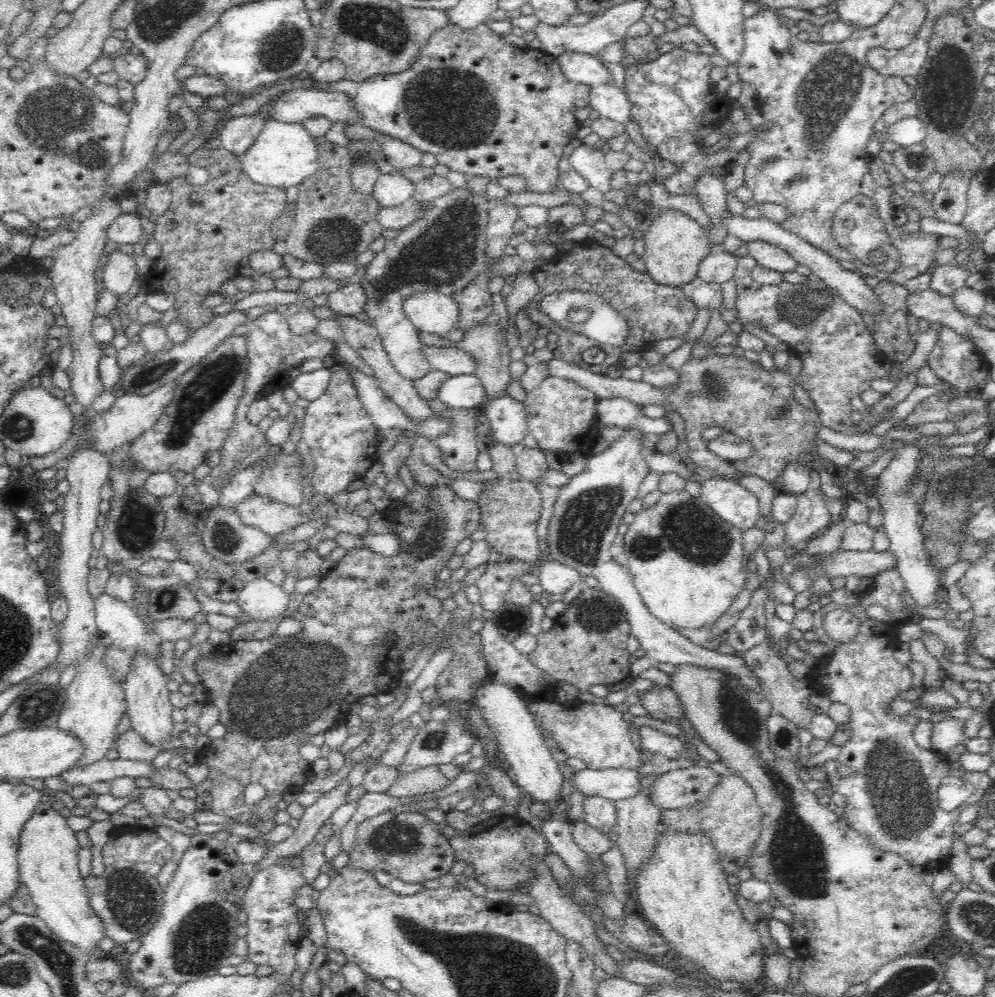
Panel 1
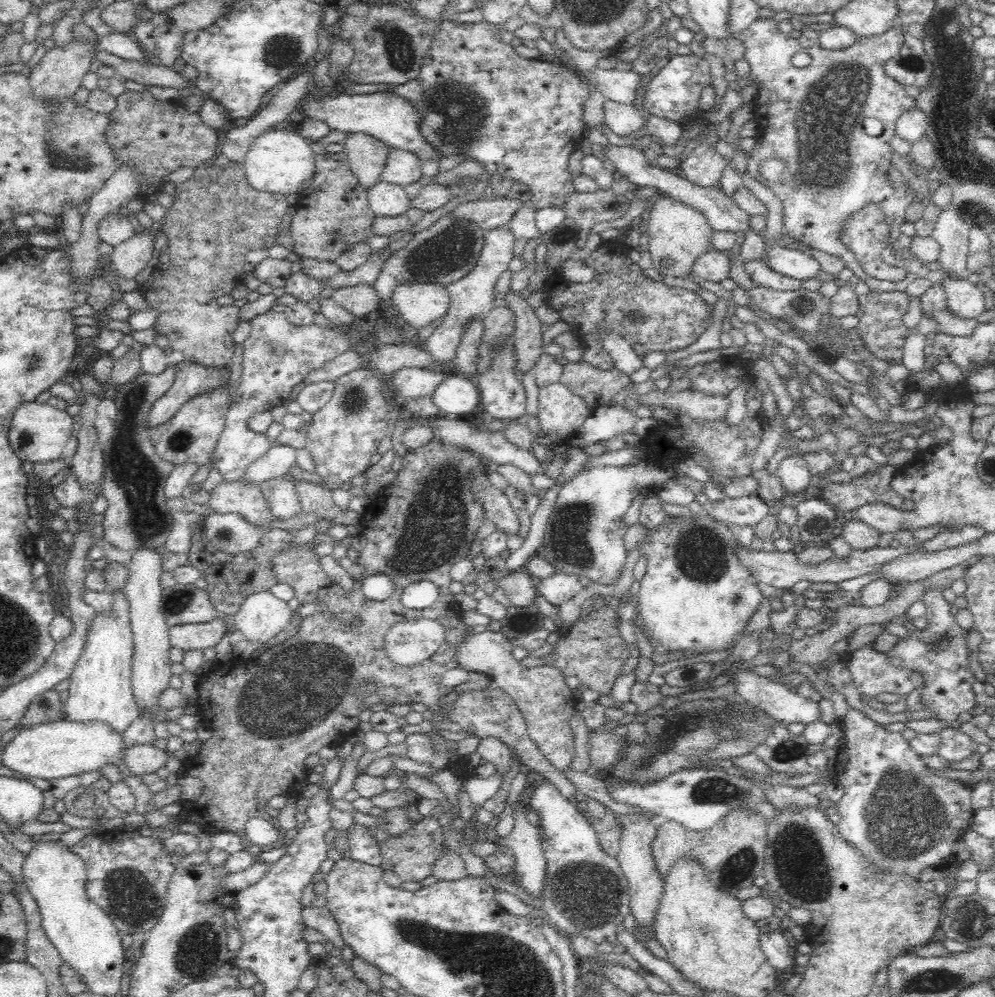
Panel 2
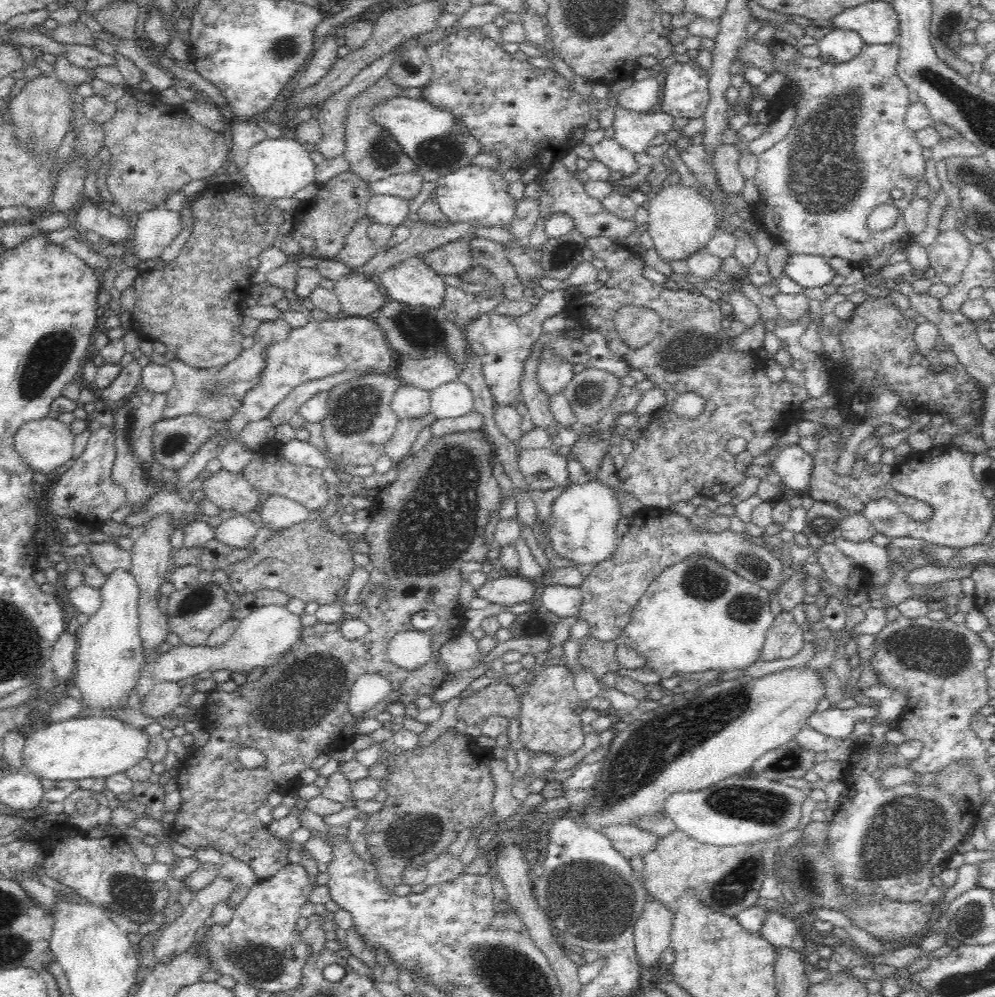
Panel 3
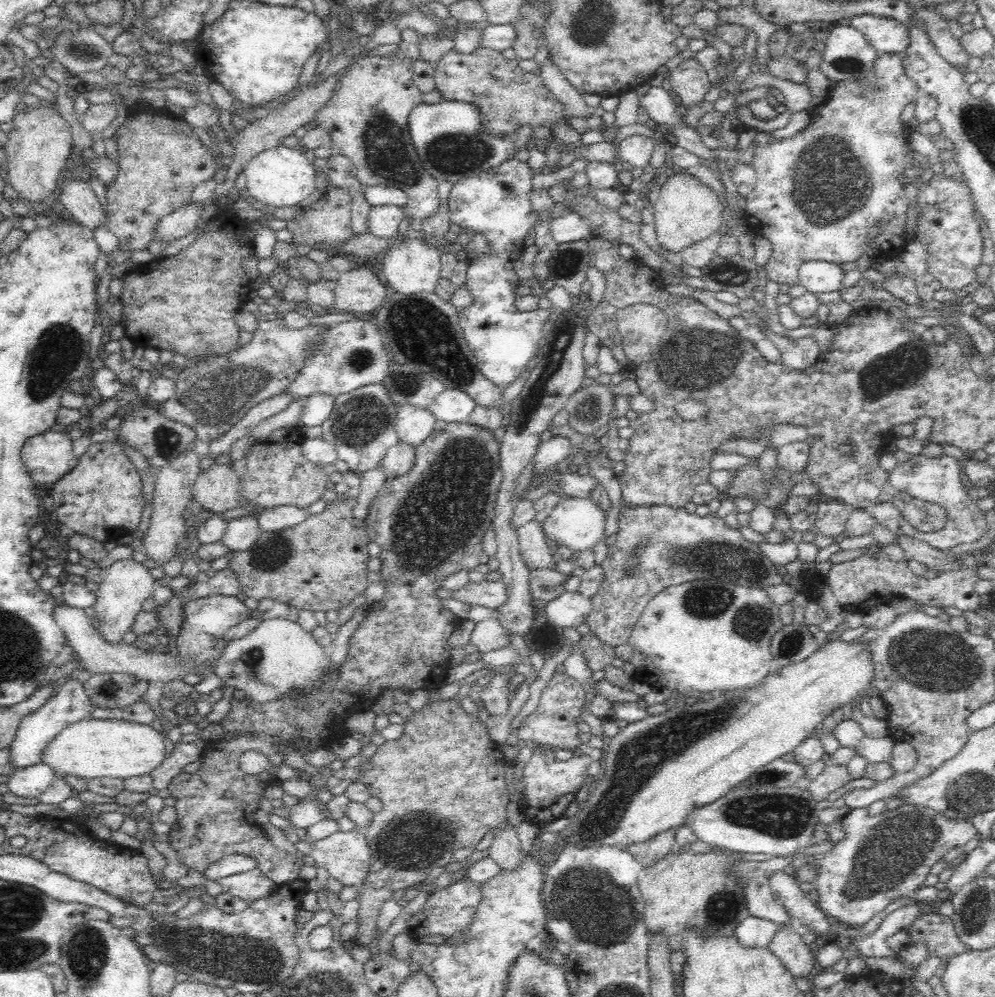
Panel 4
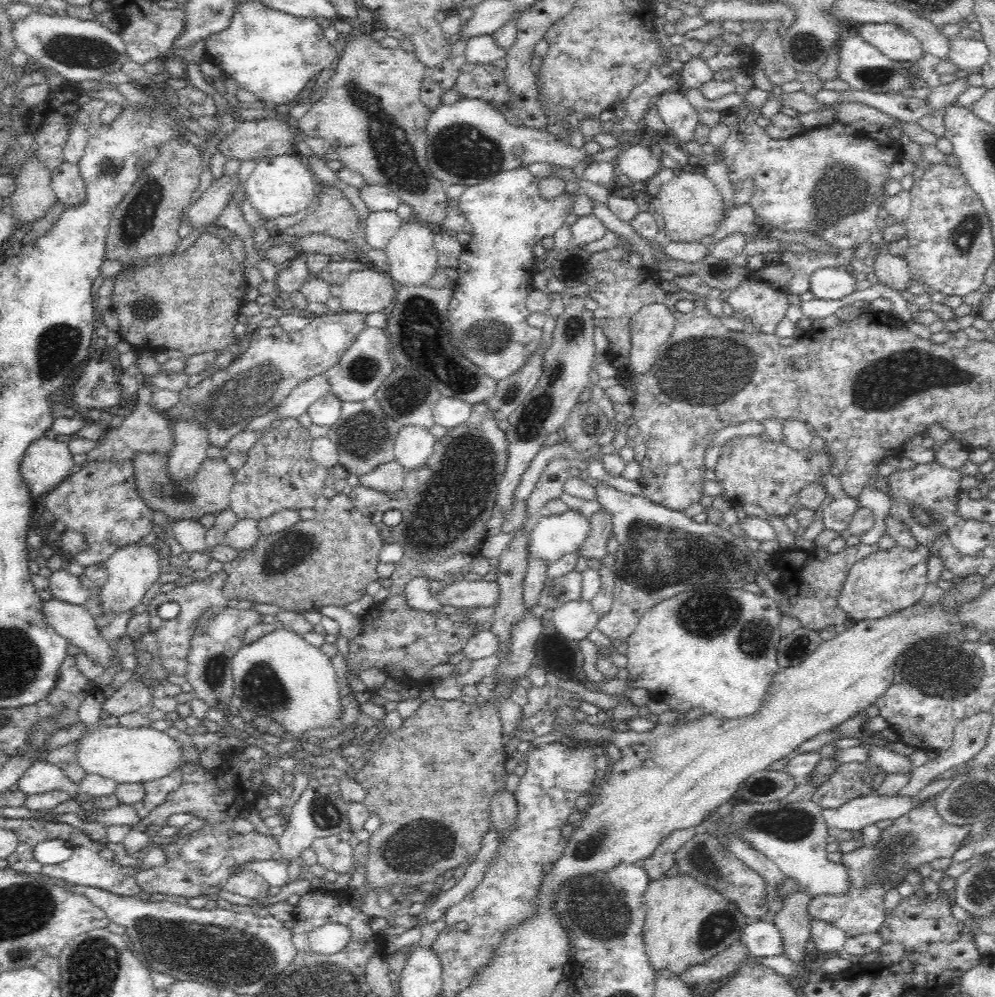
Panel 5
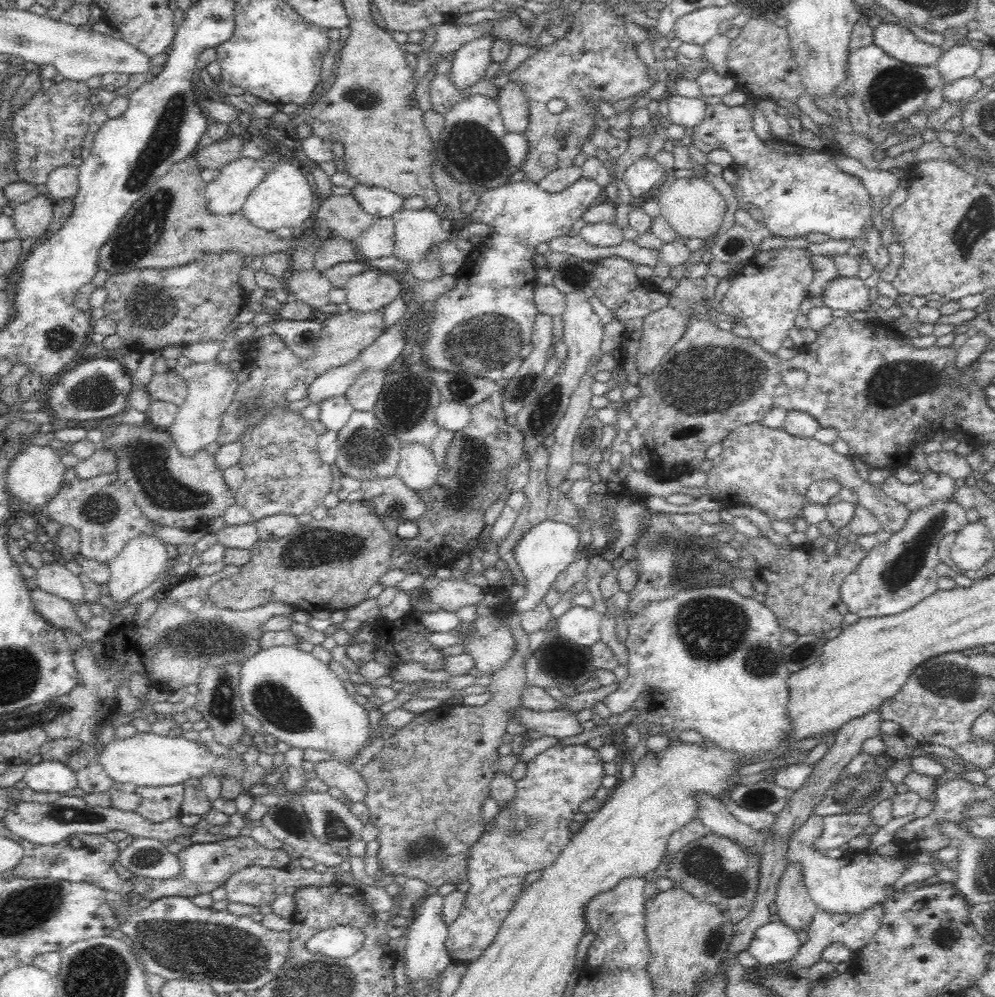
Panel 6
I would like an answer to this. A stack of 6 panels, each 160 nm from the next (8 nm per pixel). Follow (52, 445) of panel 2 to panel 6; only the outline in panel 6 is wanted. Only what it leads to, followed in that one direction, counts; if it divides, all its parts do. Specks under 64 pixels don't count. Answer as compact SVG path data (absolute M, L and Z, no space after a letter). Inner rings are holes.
M49 445L23 446L6 468L6 491L8 491L9 500L16 499L18 502L30 504L38 511L44 508L63 487L63 476L67 469L62 465L60 457Z

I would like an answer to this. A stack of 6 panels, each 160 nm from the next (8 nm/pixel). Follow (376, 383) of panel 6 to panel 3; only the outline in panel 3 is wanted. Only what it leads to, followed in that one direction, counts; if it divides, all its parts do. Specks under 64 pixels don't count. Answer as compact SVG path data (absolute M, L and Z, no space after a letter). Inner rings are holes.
M332 317L321 321L310 319L306 326L292 329L289 339L270 347L268 364L262 373L261 383L247 392L242 406L229 420L233 439L220 453L221 468L240 473L256 453L244 449L238 443L240 432L249 422L267 418L269 412L296 387L338 373L350 375L348 380L370 374L386 375L391 373L392 363L390 346L383 330L374 320L366 317Z

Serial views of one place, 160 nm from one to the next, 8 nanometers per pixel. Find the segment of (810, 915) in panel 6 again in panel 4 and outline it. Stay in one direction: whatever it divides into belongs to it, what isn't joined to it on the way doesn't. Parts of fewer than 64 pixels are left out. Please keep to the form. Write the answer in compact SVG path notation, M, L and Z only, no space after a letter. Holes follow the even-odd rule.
M793 920L778 925L769 946L770 952L777 956L784 968L794 976L811 979L814 970L815 954L804 941L800 926Z

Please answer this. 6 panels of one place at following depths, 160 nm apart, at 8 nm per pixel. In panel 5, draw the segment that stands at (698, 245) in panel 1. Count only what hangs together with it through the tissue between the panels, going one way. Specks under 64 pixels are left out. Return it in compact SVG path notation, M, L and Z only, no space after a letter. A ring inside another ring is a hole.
M695 166L684 169L657 192L659 211L666 223L668 240L698 243L704 236L712 236L724 220L725 207L719 190L701 169Z

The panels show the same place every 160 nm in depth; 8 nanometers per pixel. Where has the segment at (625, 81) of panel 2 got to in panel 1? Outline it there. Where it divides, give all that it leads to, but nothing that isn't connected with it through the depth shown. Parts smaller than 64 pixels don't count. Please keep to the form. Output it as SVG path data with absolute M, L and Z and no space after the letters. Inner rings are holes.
M568 52L557 56L566 79L589 88L614 84L614 79L603 62L589 54Z

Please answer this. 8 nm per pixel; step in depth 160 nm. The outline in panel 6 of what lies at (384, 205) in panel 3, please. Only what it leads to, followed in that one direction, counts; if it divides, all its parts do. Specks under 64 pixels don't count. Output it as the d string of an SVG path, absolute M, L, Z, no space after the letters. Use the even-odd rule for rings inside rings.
M379 218L372 228L360 235L356 244L364 262L388 258L394 254L395 230L391 218Z

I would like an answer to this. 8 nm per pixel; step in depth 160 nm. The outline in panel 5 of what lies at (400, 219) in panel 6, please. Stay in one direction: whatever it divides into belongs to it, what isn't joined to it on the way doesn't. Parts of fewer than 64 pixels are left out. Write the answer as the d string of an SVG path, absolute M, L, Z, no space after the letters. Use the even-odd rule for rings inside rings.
M412 218L401 223L400 229L396 231L388 246L383 250L389 264L387 274L392 280L412 286L420 286L420 284L426 284L430 280L437 264L435 251L435 234L437 231L439 231L438 227L418 223Z

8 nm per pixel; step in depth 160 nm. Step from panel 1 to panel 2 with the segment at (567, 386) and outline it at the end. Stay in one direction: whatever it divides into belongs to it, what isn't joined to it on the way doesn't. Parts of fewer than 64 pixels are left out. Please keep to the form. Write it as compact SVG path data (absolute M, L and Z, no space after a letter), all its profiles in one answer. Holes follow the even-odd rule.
M561 382L539 390L538 420L542 434L557 432L572 436L591 413L586 401Z

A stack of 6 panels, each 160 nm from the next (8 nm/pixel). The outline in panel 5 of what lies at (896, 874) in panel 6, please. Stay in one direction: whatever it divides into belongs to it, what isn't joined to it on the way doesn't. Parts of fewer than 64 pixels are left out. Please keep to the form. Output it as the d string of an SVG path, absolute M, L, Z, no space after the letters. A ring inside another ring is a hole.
M800 799L799 802L781 801L769 803L746 803L740 801L732 805L733 813L729 820L732 831L738 831L751 846L756 850L763 852L770 860L773 860L784 873L784 878L792 878L806 891L811 898L822 895L845 895L851 891L851 878L845 864L830 861L826 854L827 838L829 837L828 829L823 817L822 807L819 807L814 801Z

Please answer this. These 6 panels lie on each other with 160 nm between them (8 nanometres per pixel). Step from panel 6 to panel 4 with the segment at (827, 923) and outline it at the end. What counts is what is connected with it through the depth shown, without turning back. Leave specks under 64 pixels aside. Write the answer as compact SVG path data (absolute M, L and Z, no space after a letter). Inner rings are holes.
M902 805L892 812L884 811L874 817L868 815L865 808L852 809L841 823L846 838L827 853L814 855L808 864L819 862L817 887L814 891L816 906L834 922L846 928L862 928L874 916L882 912L888 904L902 896L914 897L914 892L924 884L928 873L939 875L946 867L943 859L955 846L963 847L974 841L976 829L972 820L950 820L938 812L926 808Z

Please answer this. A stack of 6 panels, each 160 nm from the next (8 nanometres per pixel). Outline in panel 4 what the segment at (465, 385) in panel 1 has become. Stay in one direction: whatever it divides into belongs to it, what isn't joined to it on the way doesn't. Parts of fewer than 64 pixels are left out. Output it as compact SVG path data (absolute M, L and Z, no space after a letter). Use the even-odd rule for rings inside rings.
M445 388L428 409L434 415L434 420L450 424L468 420L474 408L476 404L468 394L460 390Z

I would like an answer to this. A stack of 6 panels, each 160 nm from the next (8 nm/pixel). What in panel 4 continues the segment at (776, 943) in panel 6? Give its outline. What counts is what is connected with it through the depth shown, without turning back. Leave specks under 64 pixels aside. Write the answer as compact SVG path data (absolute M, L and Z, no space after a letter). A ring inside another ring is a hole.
M748 916L735 928L735 937L744 948L768 949L778 925L770 920Z

